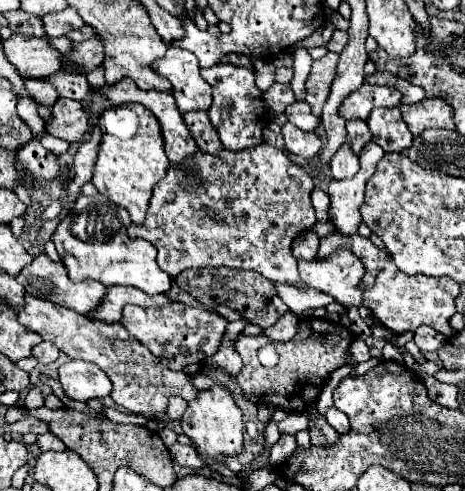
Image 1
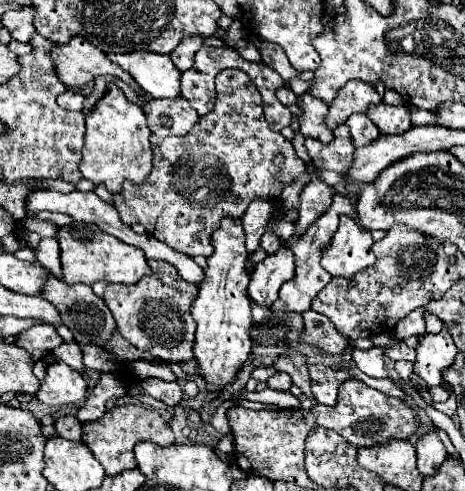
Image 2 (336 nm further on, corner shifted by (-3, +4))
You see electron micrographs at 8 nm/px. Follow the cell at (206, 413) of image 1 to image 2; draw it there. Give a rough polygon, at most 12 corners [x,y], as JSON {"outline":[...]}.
{"outline":[[241,219],[211,235],[191,303],[211,391],[235,381],[253,325]]}

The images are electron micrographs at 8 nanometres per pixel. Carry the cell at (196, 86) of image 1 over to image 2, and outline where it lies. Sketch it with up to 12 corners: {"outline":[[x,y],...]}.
{"outline":[[151,51],[109,55],[155,99],[179,95],[181,71]]}

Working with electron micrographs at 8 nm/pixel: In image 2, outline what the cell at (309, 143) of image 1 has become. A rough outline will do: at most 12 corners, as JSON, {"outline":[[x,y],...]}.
{"outline":[[309,91],[297,101],[299,131],[329,143],[333,131],[325,125],[329,105]]}

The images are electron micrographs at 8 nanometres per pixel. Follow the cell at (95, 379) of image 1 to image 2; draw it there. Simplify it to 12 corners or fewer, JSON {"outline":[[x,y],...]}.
{"outline":[[59,361],[35,397],[45,405],[81,401],[87,381]]}

